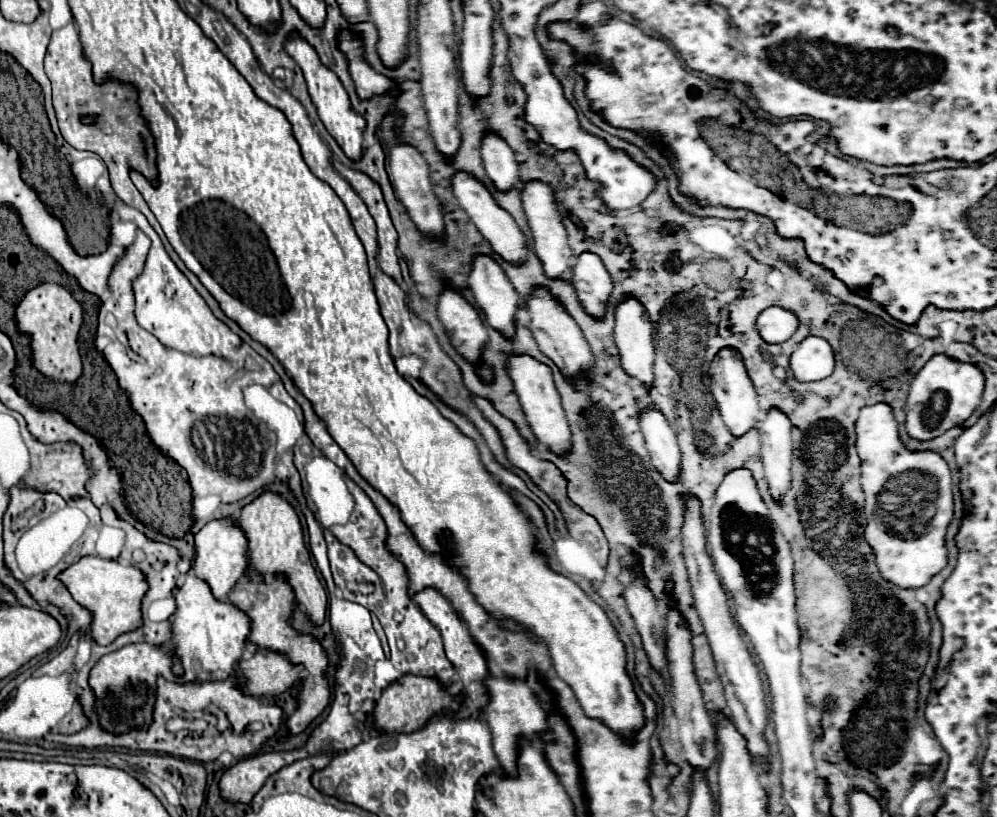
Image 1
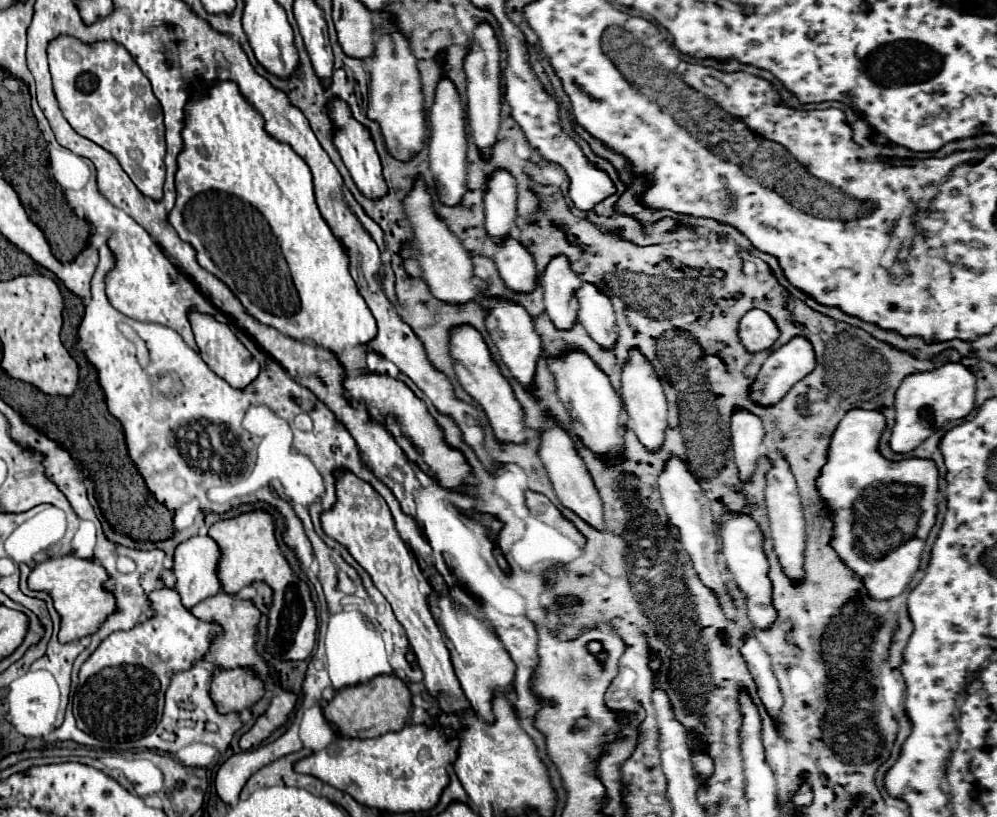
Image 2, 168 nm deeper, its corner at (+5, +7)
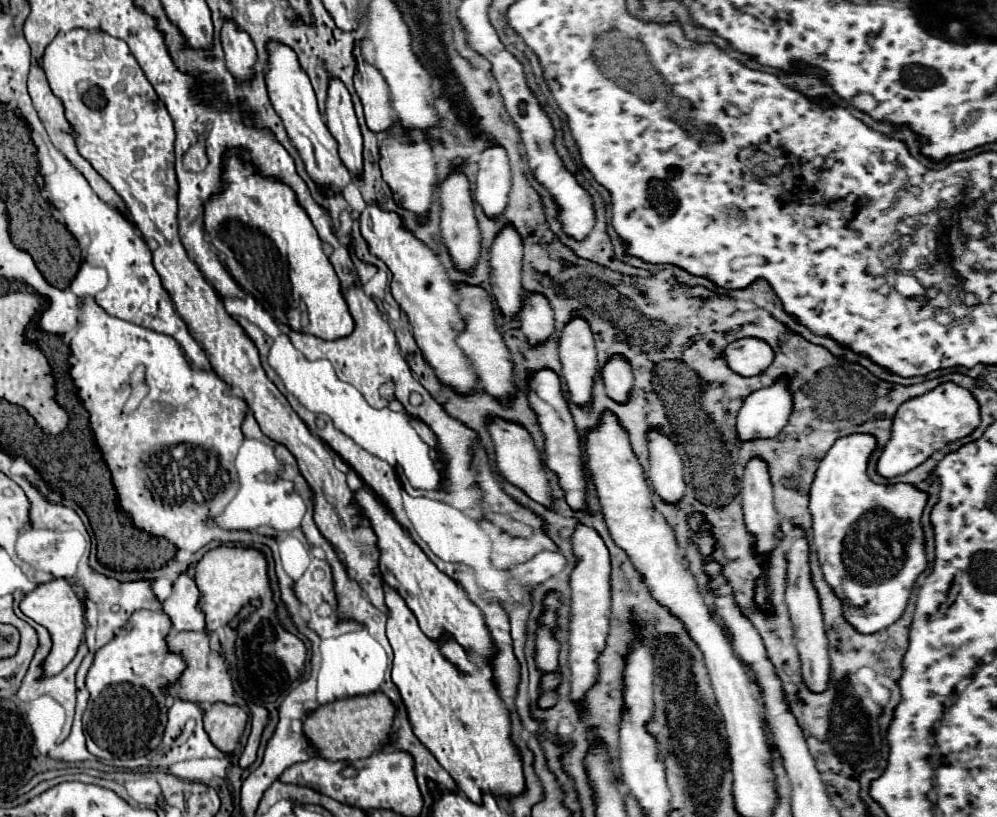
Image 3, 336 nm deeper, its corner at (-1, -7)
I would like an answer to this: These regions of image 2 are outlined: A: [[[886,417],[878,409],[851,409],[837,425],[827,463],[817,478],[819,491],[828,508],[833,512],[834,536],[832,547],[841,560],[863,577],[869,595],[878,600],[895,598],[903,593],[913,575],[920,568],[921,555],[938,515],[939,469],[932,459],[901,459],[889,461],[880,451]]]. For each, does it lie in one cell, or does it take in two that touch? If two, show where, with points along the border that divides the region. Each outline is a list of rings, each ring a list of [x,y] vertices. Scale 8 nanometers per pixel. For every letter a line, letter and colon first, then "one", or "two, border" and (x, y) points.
A: one

